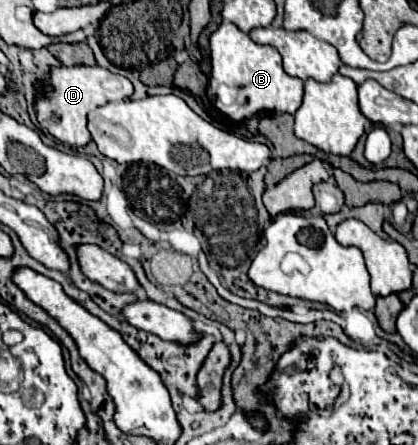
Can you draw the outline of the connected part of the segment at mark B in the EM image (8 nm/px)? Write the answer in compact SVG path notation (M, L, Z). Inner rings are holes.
M223 21L209 37L211 41L211 79L207 95L213 105L233 121L255 117L263 111L295 113L303 99L303 81L283 71L281 55L275 47L259 45L237 25Z

